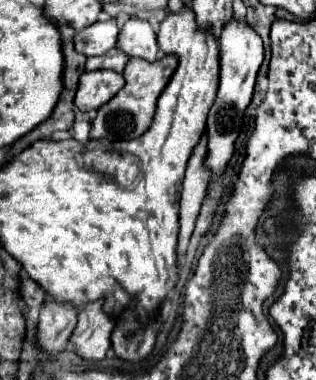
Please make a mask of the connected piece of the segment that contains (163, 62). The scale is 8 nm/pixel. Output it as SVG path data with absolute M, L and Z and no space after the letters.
M164 55L156 63L148 63L144 59L130 59L124 69L124 87L112 97L106 105L102 105L92 121L90 129L90 139L104 139L108 137L110 141L118 139L136 139L140 137L152 123L154 109L156 109L156 99L166 87L170 75L176 69L176 57L174 55Z

